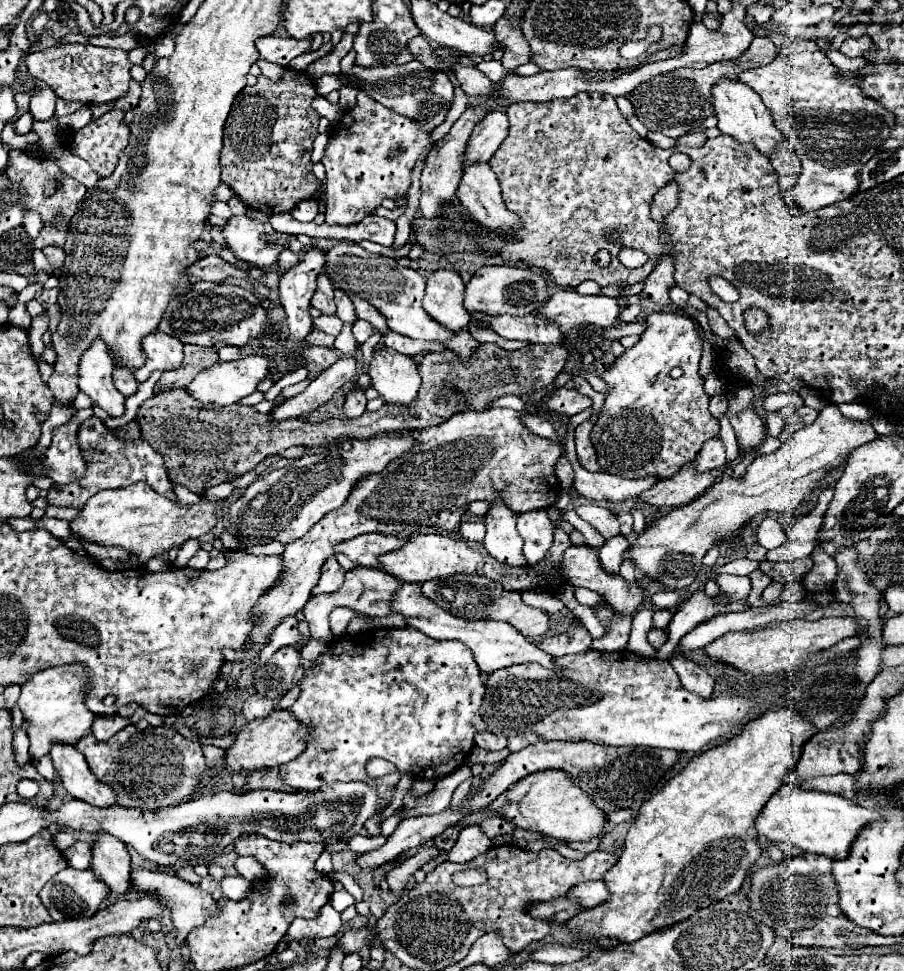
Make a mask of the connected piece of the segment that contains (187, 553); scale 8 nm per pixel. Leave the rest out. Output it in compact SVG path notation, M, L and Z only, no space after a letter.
M191 538L191 540L183 542L181 548L179 548L179 556L177 556L177 560L175 560L175 566L179 566L179 568L187 566L189 558L191 558L199 548L201 548L201 542L199 542L197 538Z

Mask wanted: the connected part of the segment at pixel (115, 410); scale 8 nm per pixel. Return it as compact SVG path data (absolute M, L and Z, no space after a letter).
M101 340L81 356L79 362L79 388L109 416L125 414L125 396L113 386L113 358L103 348Z

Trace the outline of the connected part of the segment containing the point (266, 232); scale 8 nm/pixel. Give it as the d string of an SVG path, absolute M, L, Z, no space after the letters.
M231 216L223 234L235 256L257 268L273 266L291 240L291 234L273 230L269 222L255 222L247 216Z

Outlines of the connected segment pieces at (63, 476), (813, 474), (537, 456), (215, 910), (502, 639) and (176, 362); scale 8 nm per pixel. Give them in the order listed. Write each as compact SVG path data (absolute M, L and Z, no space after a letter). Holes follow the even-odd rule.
M91 408L77 410L67 424L53 430L52 442L45 454L45 460L51 468L49 478L55 484L69 484L85 474L85 460L77 443L77 435L79 424L91 416L93 416Z
M827 404L811 426L797 430L779 450L757 456L741 480L721 478L689 506L681 506L659 518L659 526L639 534L635 546L625 552L625 558L633 560L647 576L663 582L669 590L683 590L699 578L701 560L715 542L729 532L737 534L747 520L761 512L787 512L795 516L813 498L813 490L821 486L831 468L843 464L857 446L877 436L869 422L849 420L835 404ZM649 532L657 532L659 536L651 540Z
M513 408L457 412L439 426L415 430L415 440L417 444L407 456L393 460L387 472L367 476L343 508L329 512L303 538L285 546L283 580L255 604L255 614L261 618L249 634L253 652L259 652L279 620L303 610L311 588L319 582L321 566L335 554L337 544L367 532L409 536L429 526L457 532L459 516L467 510L469 502L491 502L493 492L503 492L509 508L517 514L535 508L551 508L561 492L553 468L563 454L563 444L533 434Z
M133 870L131 872L131 884L133 888L141 890L141 892L149 892L149 894L155 894L159 900L163 900L169 910L171 910L171 920L173 920L173 926L177 928L177 942L183 942L187 938L187 934L201 926L207 918L211 916L219 916L219 902L215 898L211 898L209 892L201 890L199 886L195 884L189 884L181 878L177 878L175 874L165 874L165 872L151 872L151 870Z
M403 584L403 588L397 592L397 596L393 600L393 610L403 614L407 618L409 626L421 630L423 634L427 634L427 636L431 636L435 640L459 640L459 642L463 642L473 652L475 662L479 664L481 672L491 674L497 668L507 668L511 664L527 664L527 662L537 662L537 664L541 664L545 668L559 668L555 664L553 656L543 652L535 642L531 642L527 636L523 636L511 624L505 624L505 622L483 622L483 620L467 622L463 618L451 616L449 612L439 608L435 602L427 600L421 594L419 584Z
M153 332L143 340L143 350L145 350L145 364L135 370L135 378L139 382L145 382L151 372L167 372L175 370L183 362L183 342L175 340L175 336L169 336L165 332Z

